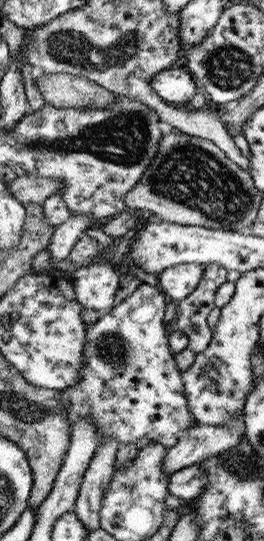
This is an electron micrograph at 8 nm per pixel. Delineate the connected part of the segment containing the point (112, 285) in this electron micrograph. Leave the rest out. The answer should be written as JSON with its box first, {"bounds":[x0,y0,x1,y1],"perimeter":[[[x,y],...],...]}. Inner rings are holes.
{"bounds":[72,261,120,312],"perimeter":[[[111,261],[90,263],[72,273],[77,301],[85,309],[106,312],[115,307],[120,278]]]}

